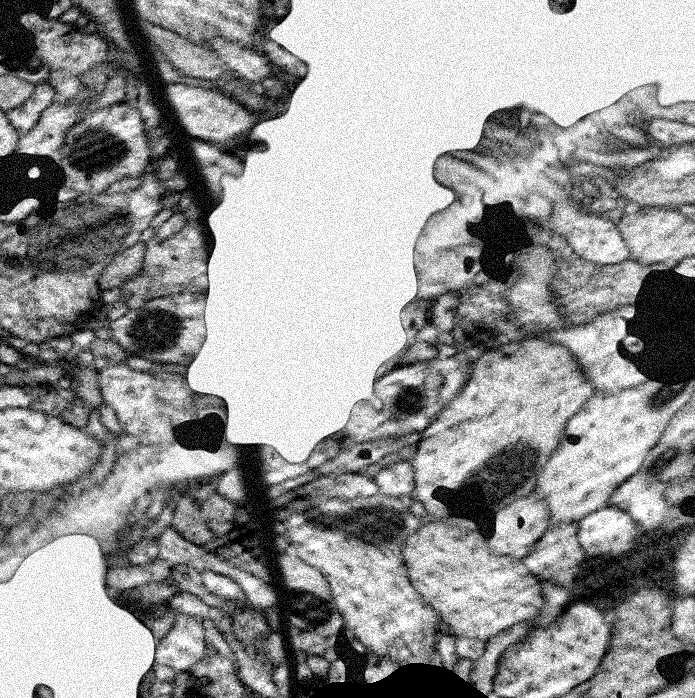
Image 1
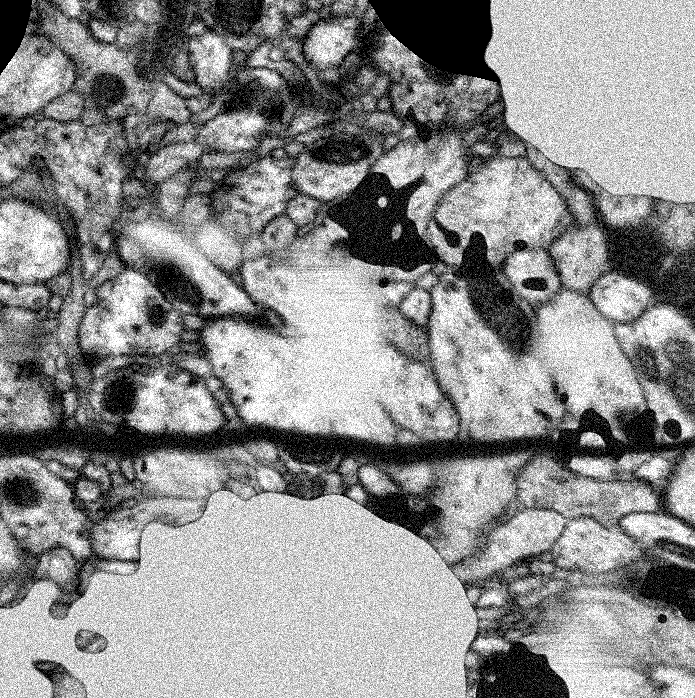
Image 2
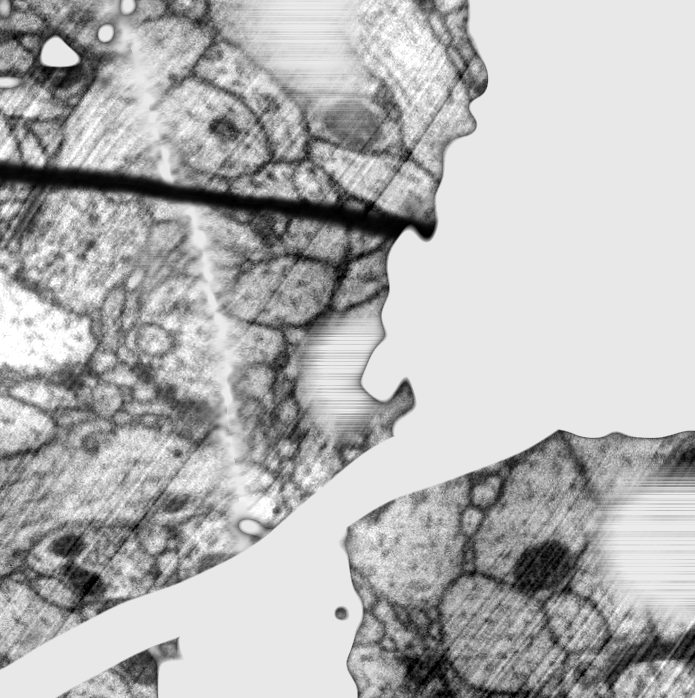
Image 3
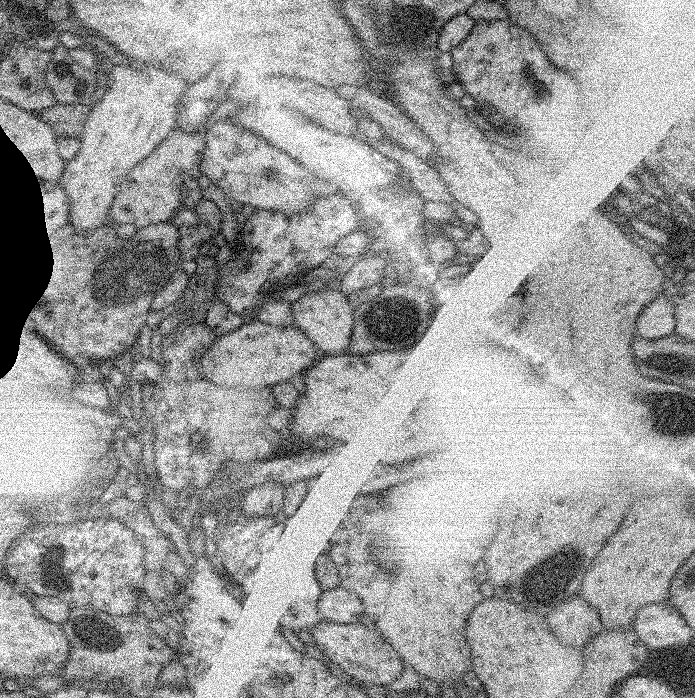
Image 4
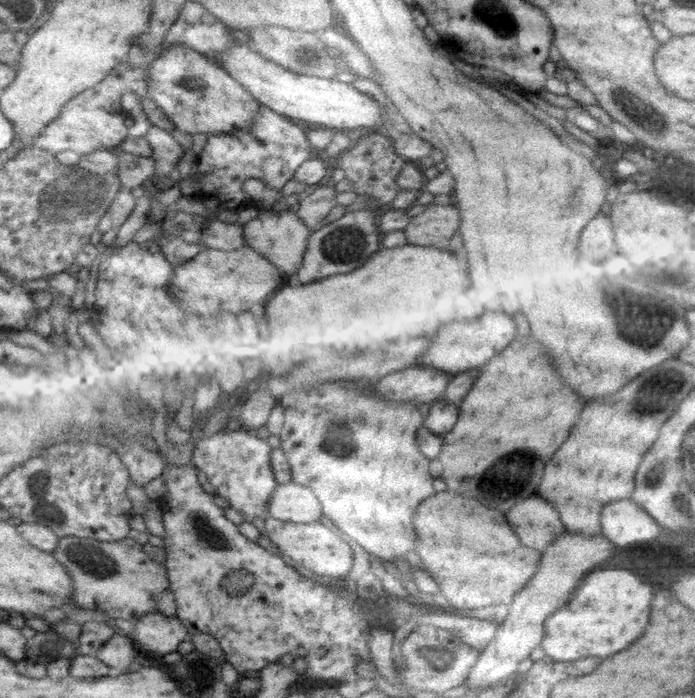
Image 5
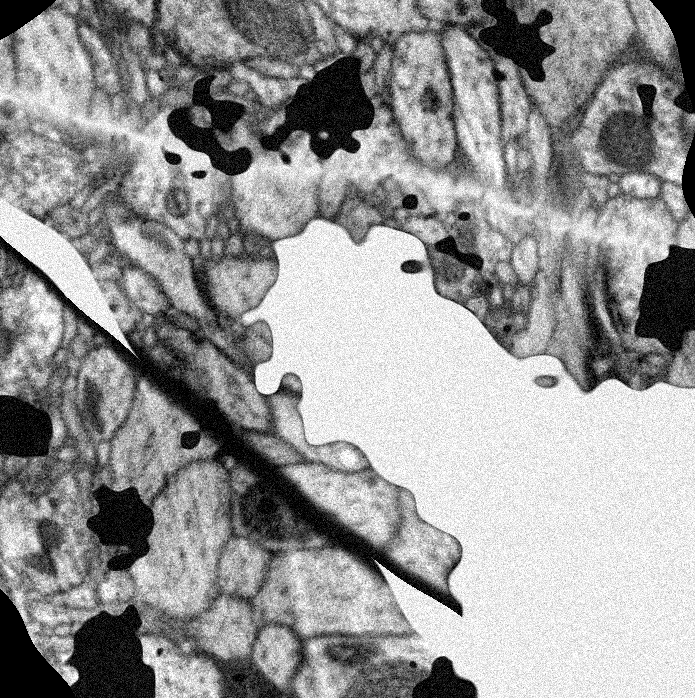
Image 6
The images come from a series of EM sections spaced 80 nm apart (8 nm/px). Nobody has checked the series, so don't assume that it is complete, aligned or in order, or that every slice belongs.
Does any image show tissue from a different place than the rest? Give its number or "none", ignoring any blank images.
none

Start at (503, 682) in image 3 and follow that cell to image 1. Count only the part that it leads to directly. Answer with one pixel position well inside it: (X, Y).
(477, 592)

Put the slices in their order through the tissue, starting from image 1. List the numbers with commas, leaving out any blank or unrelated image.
1, 2, 6, 4, 5, 3

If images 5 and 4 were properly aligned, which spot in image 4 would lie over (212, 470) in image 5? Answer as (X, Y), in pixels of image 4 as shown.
(227, 549)

